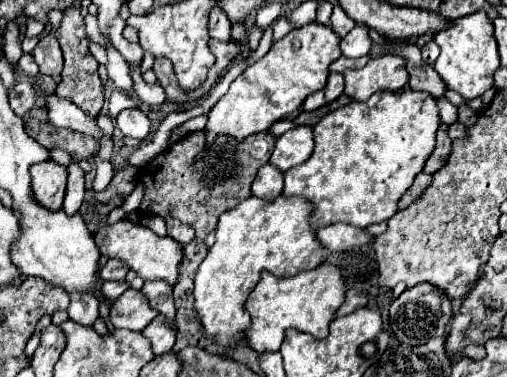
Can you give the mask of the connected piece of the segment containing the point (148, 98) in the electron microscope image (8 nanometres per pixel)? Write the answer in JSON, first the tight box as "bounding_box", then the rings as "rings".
{"bounding_box":[131,66,165,106],"rings":[[[131,66],[133,68],[133,80],[135,80],[135,92],[137,96],[149,104],[149,106],[159,106],[161,102],[165,102],[165,92],[157,86],[157,84],[145,84],[139,72],[139,66]]]}

